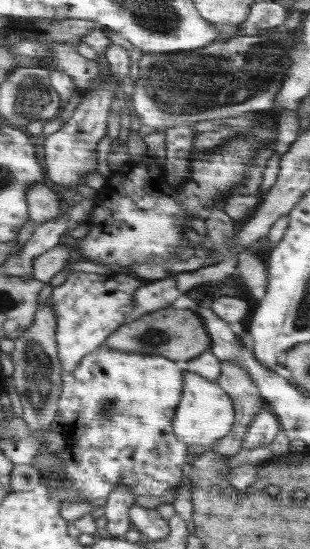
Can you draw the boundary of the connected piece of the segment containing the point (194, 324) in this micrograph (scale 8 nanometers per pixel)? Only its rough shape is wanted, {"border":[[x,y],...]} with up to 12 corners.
{"border":[[165,307],[121,325],[103,346],[184,364],[211,337],[195,311]]}

